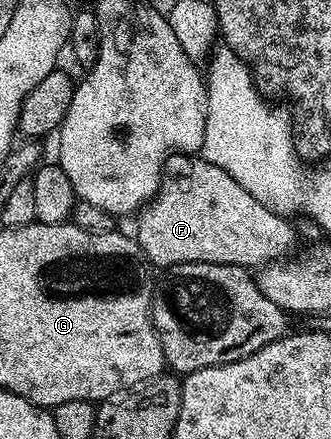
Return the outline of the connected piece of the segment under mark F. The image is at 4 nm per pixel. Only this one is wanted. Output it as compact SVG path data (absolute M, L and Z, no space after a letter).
M170 155L165 164L163 182L158 195L143 208L139 219L137 242L148 263L170 269L182 263L228 263L248 269L262 269L269 263L288 258L295 247L295 227L290 218L273 213L253 193L245 193L233 177L217 169L202 157Z

